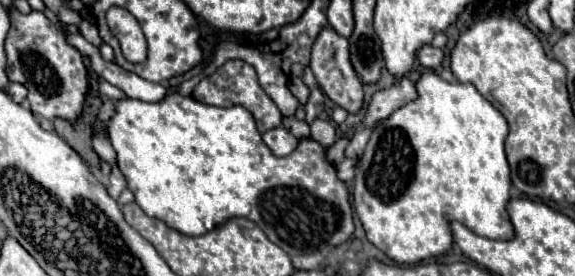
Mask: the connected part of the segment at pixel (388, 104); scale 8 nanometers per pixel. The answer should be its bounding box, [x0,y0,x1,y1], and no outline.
[363,78,417,128]

